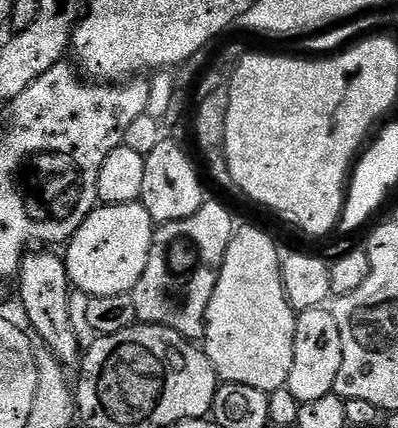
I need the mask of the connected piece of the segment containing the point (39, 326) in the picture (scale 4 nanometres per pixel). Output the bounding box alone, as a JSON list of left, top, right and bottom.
[21,248,83,367]

